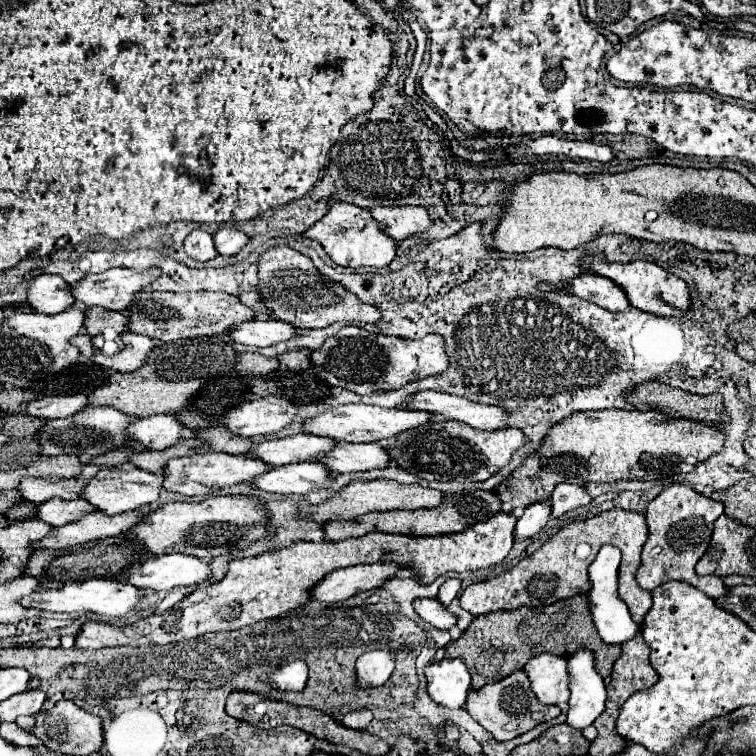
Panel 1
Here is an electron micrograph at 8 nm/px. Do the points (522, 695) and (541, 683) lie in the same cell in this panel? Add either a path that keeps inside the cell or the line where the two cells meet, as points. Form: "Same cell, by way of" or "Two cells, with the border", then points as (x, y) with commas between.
Two cells, with the border (524, 669), (524, 672), (526, 672), (530, 679), (532, 690), (537, 699), (542, 704), (559, 706), (563, 709)

